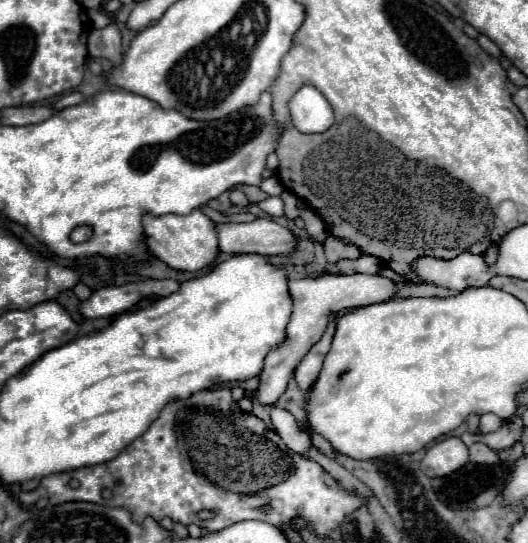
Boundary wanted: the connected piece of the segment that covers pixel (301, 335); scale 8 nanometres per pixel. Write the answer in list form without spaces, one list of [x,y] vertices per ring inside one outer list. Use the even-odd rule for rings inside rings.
[[[324,274],[322,278],[288,280],[288,288],[290,288],[290,296],[294,300],[294,310],[292,310],[292,318],[290,318],[288,328],[286,328],[286,340],[282,344],[278,344],[266,356],[264,368],[260,372],[260,386],[258,386],[256,398],[264,406],[274,406],[276,400],[284,394],[284,390],[288,386],[288,380],[294,374],[298,362],[322,338],[322,334],[326,330],[326,324],[328,324],[328,316],[332,312],[384,302],[394,292],[398,292],[398,284],[380,276],[380,274],[376,274],[376,276],[368,276],[368,274],[348,274],[348,276],[344,276],[344,274],[336,274],[336,276]]]

